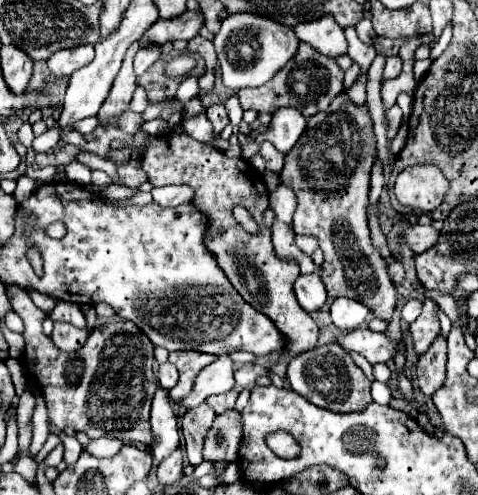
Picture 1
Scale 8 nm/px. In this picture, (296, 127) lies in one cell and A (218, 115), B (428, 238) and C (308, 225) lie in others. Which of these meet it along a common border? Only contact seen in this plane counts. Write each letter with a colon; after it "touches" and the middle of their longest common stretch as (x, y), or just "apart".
A: apart
B: apart
C: touches (298, 138)

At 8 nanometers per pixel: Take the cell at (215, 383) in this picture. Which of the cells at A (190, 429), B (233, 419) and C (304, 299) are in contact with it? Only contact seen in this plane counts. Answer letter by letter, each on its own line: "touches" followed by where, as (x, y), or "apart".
A: touches (194, 407)
B: apart
C: apart

